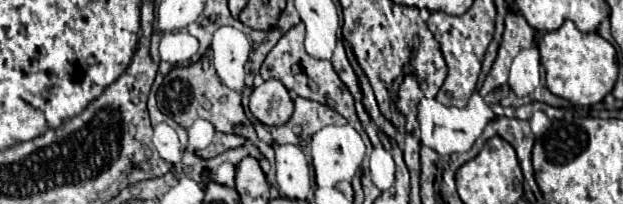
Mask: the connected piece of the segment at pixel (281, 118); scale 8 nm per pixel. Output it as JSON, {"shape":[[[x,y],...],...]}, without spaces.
{"shape":[[[267,80],[249,96],[251,114],[265,126],[279,126],[293,114],[293,100],[279,80]]]}

